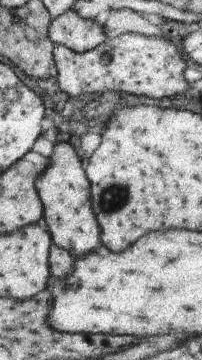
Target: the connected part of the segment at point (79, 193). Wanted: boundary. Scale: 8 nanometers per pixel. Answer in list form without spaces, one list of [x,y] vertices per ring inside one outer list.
[[[67,141],[54,143],[50,166],[38,177],[36,186],[42,196],[45,221],[51,231],[54,243],[66,249],[74,258],[89,255],[101,246],[102,224],[98,222],[92,206],[92,181],[83,169],[81,156],[76,147]]]

